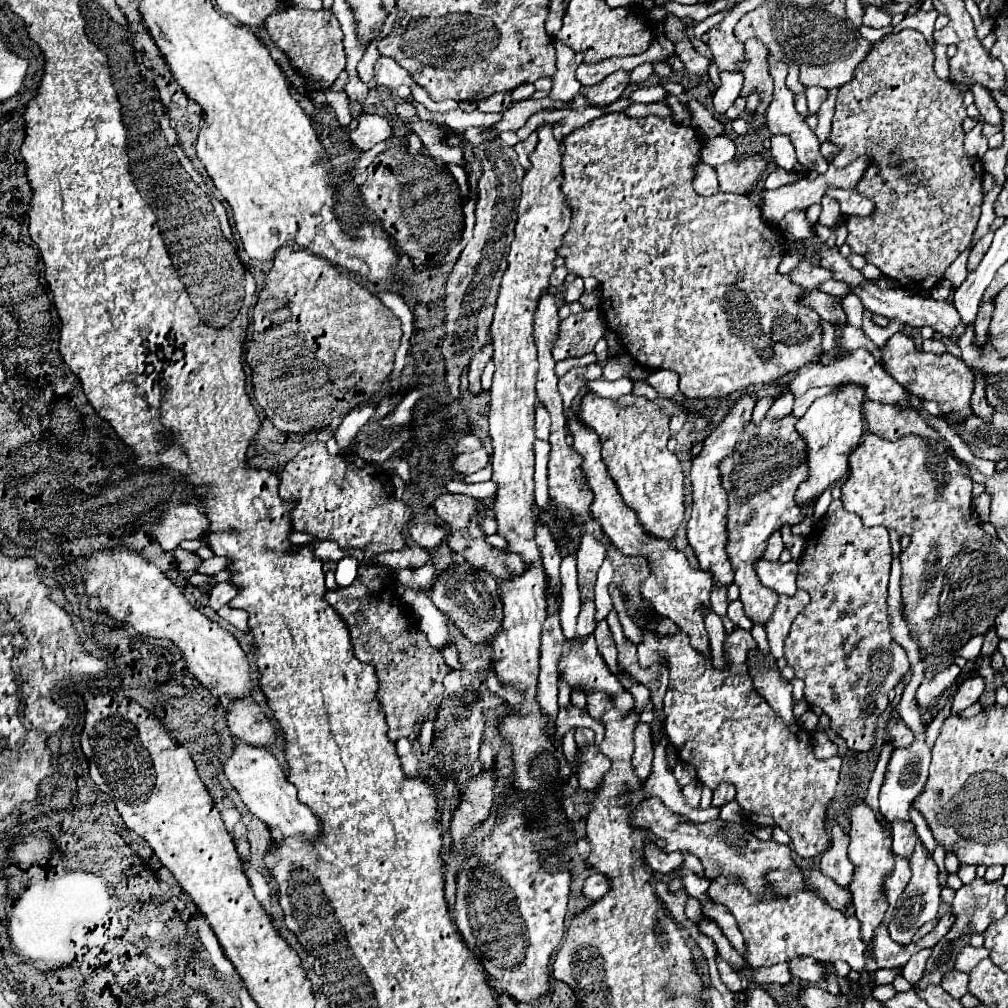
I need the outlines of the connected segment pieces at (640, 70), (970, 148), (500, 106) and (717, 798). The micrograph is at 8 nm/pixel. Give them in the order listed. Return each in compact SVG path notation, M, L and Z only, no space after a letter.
M651 63L641 64L630 72L630 81L632 84L640 85L645 82L652 73L653 68Z
M978 122L968 134L966 134L966 154L968 156L976 156L976 158L982 158L984 152L988 150L988 140L982 136L982 124L984 122Z
M510 92L492 94L488 98L481 100L477 108L482 112L503 112L512 103Z
M718 786L716 790L714 790L714 798L712 798L712 806L724 806L724 804L728 804L728 802L732 802L734 800L734 796L736 796L736 790L734 790L734 786Z

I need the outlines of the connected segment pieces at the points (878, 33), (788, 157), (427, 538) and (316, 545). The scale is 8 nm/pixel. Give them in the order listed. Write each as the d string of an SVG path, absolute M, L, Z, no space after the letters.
M860 26L858 28L858 32L862 34L862 38L866 38L870 44L874 44L874 42L878 42L884 34L888 34L892 30L892 26L888 26L888 28L884 28L884 30L876 30L876 28L868 28L868 26Z
M776 134L770 140L772 140L770 152L772 152L774 162L784 170L792 170L796 164L796 154L794 154L794 146L792 146L790 138L784 134Z
M416 524L410 528L410 536L414 538L414 542L426 550L438 548L440 542L446 536L446 530L442 526L436 524Z
M316 540L316 542L310 544L310 548L312 548L312 554L316 558L320 558L322 562L326 562L326 560L338 562L338 560L342 560L346 556L354 556L354 558L358 558L358 562L362 562L360 550L340 550L340 546L336 546L336 542L330 542L330 540L326 540L326 542Z

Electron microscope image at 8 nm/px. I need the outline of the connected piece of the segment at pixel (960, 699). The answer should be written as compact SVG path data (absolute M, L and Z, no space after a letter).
M974 674L966 682L962 682L962 686L958 688L958 692L954 696L954 702L952 702L952 708L950 708L950 714L960 714L964 708L978 702L982 692L984 692L984 678Z

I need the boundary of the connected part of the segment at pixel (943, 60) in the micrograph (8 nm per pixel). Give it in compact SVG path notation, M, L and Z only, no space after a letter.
M936 44L934 46L934 56L936 56L936 60L934 60L934 72L936 72L936 76L942 78L942 80L950 80L950 68L948 68L950 58L946 54L946 46Z

